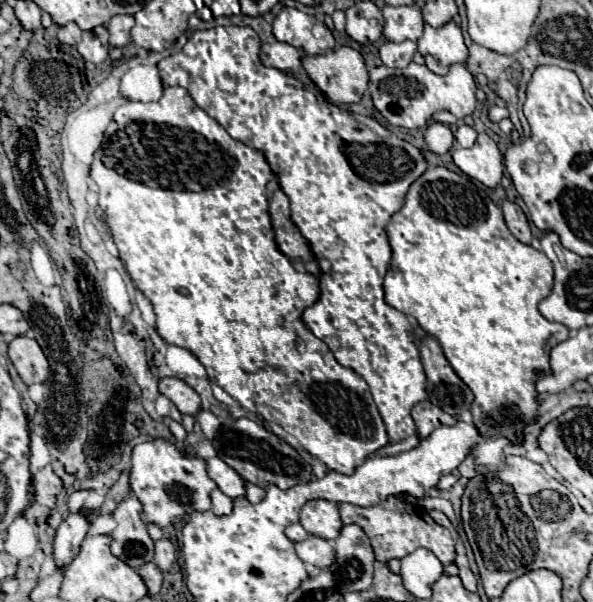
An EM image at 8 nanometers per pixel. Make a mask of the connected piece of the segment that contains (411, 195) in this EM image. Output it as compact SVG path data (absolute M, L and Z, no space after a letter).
M428 168L424 172L424 176L418 178L410 186L404 206L390 218L386 232L388 232L390 246L392 246L390 268L384 278L386 302L404 314L412 314L418 320L418 324L440 342L444 356L450 362L450 366L454 368L454 372L474 392L474 402L472 402L470 412L472 412L472 424L476 426L476 430L486 438L494 439L504 436L512 444L520 444L524 440L524 428L528 424L534 424L538 418L538 414L536 414L538 412L538 390L536 390L538 374L552 374L550 366L548 366L548 354L550 354L552 346L556 346L568 338L568 328L564 324L546 320L538 310L540 300L544 300L552 292L552 262L548 260L548 256L542 250L536 250L530 244L522 244L520 240L516 240L504 222L502 210L480 188L476 188L476 184L468 176L456 174L448 168Z

